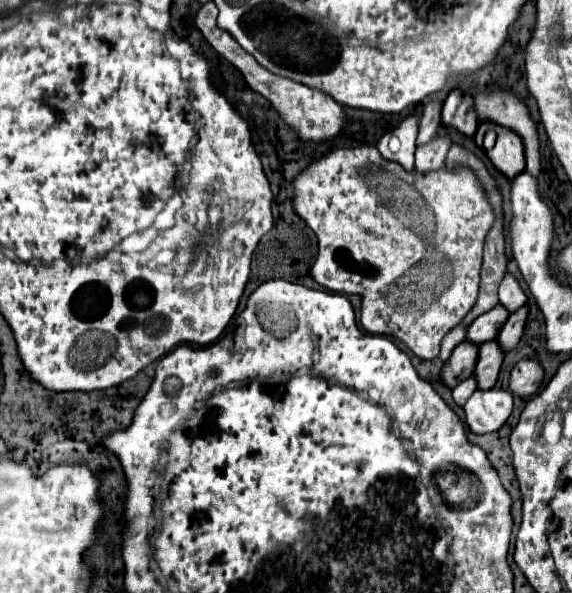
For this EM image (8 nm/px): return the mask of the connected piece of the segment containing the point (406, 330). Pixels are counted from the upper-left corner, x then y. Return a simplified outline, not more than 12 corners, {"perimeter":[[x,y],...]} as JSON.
{"perimeter":[[375,145],[293,177],[313,279],[435,359],[495,221],[473,169]]}

